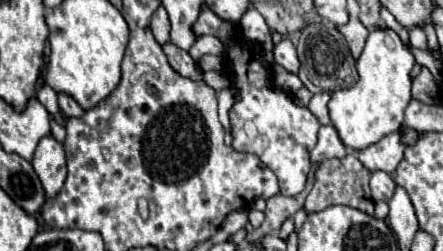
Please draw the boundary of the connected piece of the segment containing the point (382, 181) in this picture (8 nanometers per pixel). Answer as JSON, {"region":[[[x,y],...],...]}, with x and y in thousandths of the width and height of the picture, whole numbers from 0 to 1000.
{"region":[[[847,681],[837,689],[837,777],[842,801],[878,801],[892,761],[892,721],[883,713],[878,689]]]}

